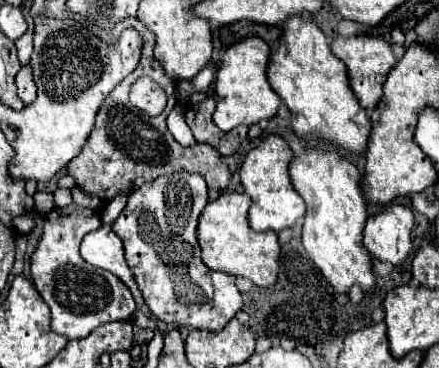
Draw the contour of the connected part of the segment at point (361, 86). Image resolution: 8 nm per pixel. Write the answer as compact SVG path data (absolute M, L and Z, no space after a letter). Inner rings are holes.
M337 36L331 44L333 54L345 62L347 66L347 76L349 76L349 86L355 94L355 98L359 100L359 104L363 108L375 108L381 94L383 94L383 82L387 78L387 74L391 72L391 68L397 64L397 60L393 58L391 52L391 44L383 38L383 36Z

